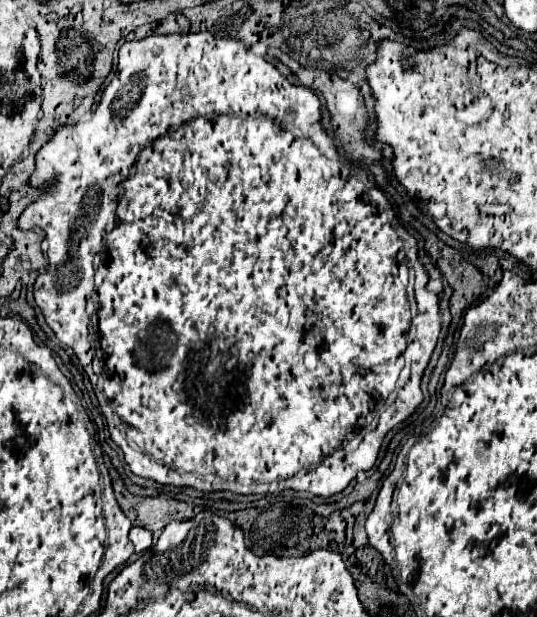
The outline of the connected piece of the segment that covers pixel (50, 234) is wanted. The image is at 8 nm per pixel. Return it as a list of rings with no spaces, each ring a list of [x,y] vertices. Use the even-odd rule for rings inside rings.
[[[188,33],[188,39],[168,41],[168,45],[122,45],[118,51],[116,79],[100,91],[100,103],[90,121],[60,125],[52,139],[36,153],[36,171],[30,183],[40,187],[48,183],[48,179],[54,179],[52,191],[36,201],[36,205],[30,205],[18,221],[20,229],[44,229],[50,243],[48,273],[40,275],[34,283],[36,305],[56,337],[64,345],[70,345],[80,359],[108,421],[110,437],[124,451],[126,463],[134,475],[154,479],[162,485],[186,485],[200,491],[234,491],[248,495],[296,489],[330,497],[346,489],[358,471],[366,471],[374,465],[384,435],[404,421],[422,401],[420,379],[440,333],[438,297],[424,289],[428,274],[419,262],[418,250],[411,247],[406,255],[405,249],[411,242],[405,243],[396,235],[386,211],[368,197],[364,179],[356,175],[358,169],[348,169],[348,161],[340,159],[334,149],[318,149],[316,143],[334,141],[320,127],[320,101],[312,89],[294,87],[272,63],[252,55],[246,45],[234,39],[218,39],[210,33]],[[406,260],[415,274],[418,317],[414,319],[406,297]],[[302,337],[310,337],[314,343],[318,341],[318,345],[306,345]],[[402,355],[410,363],[410,379],[398,391],[394,403],[384,409],[384,401],[394,391],[404,367]],[[376,415],[380,415],[378,425],[362,435],[362,441],[350,449],[348,443],[356,437],[356,429],[362,429]]]

